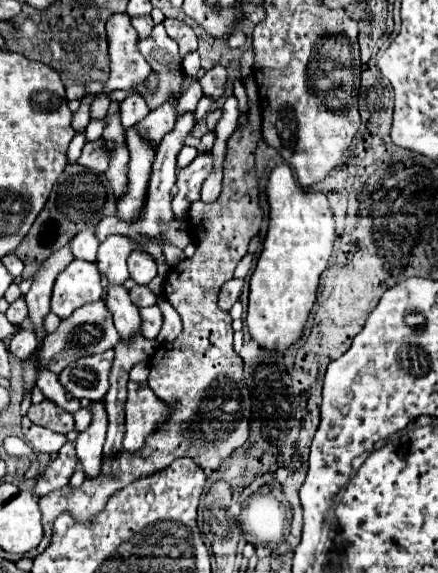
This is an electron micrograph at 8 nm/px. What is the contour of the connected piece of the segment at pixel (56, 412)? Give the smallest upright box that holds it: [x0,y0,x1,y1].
[27,399,75,433]

